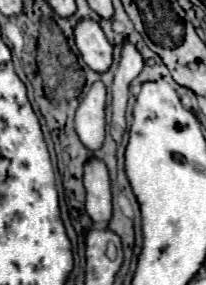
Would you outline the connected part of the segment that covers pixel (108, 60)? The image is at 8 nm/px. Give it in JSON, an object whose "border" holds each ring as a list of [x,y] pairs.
{"border":[[[82,20],[74,30],[76,46],[84,62],[98,74],[104,74],[112,66],[112,44],[106,40],[102,28],[92,20]]]}

